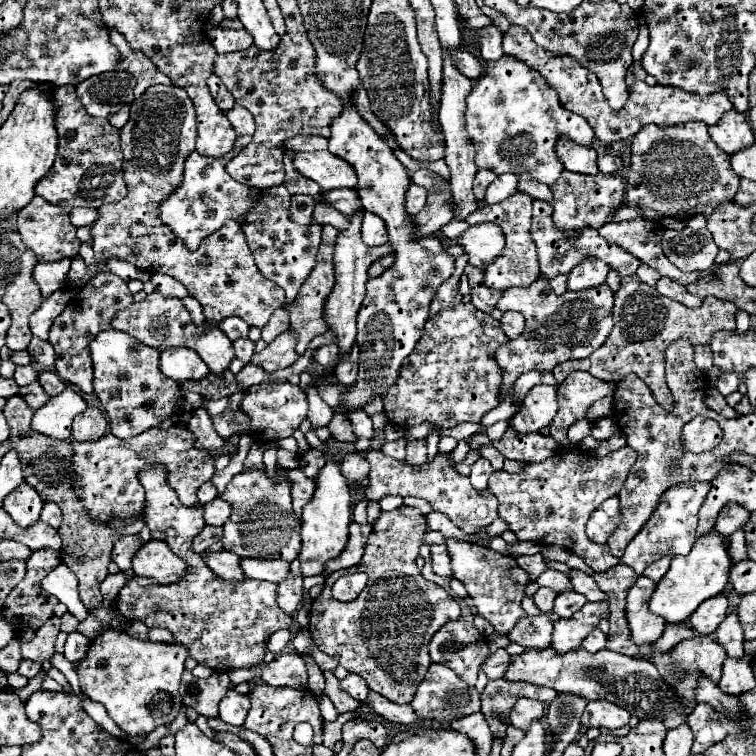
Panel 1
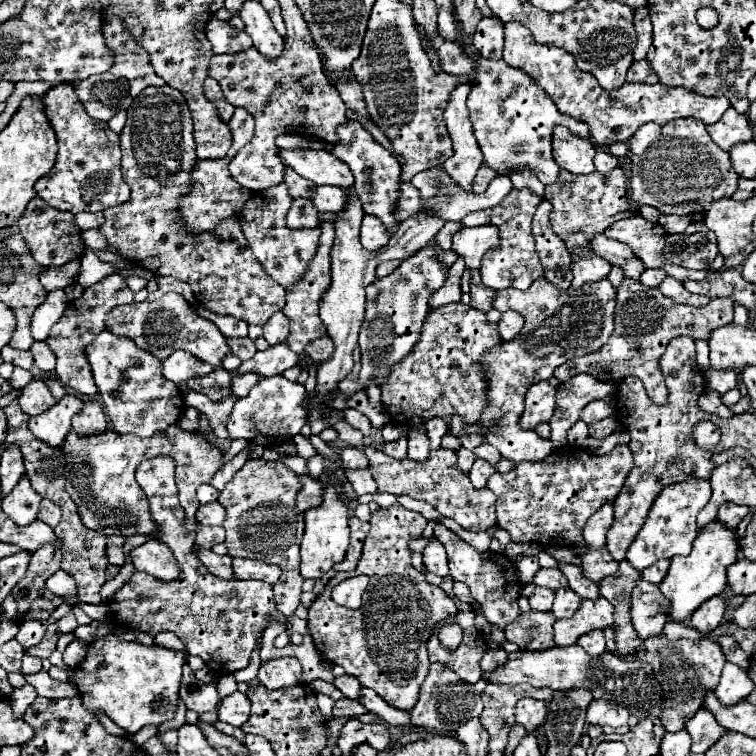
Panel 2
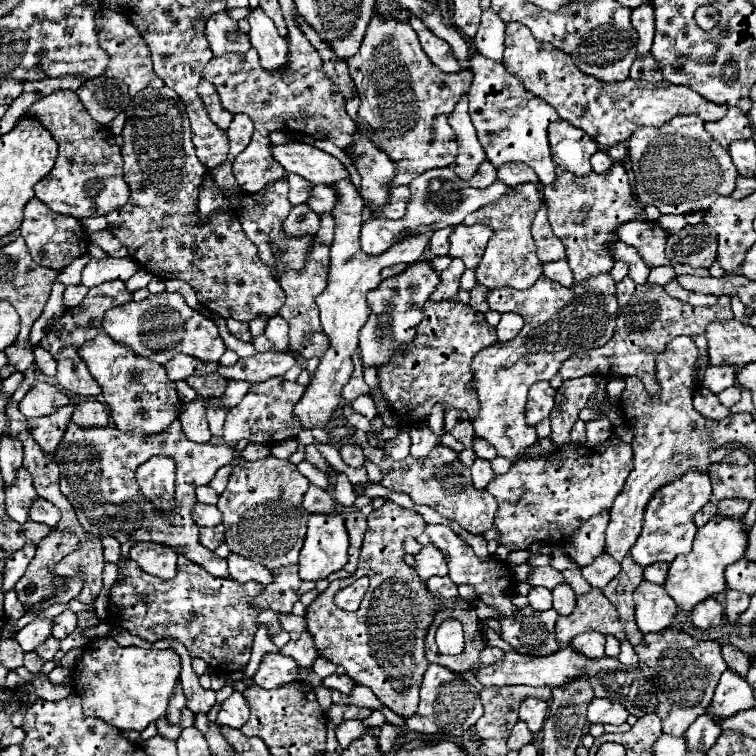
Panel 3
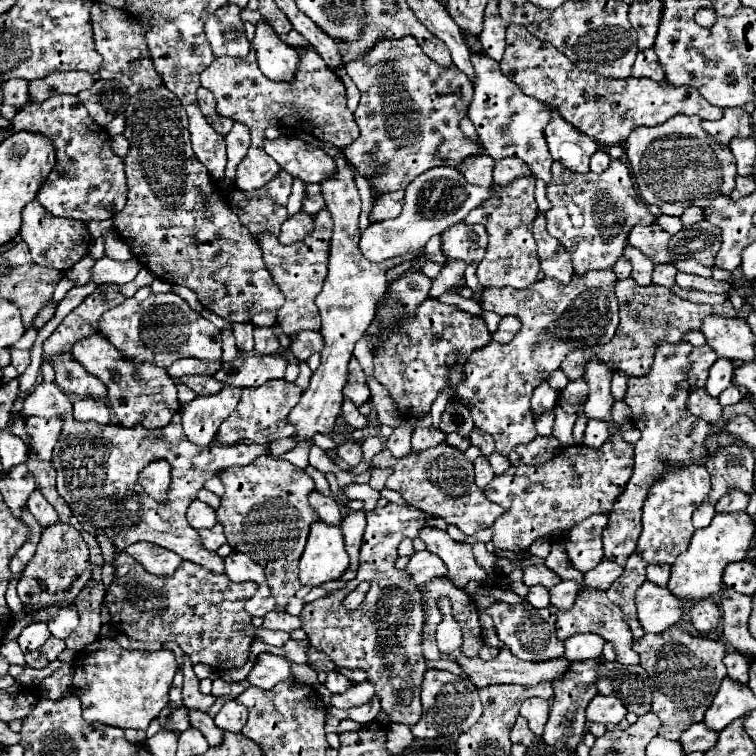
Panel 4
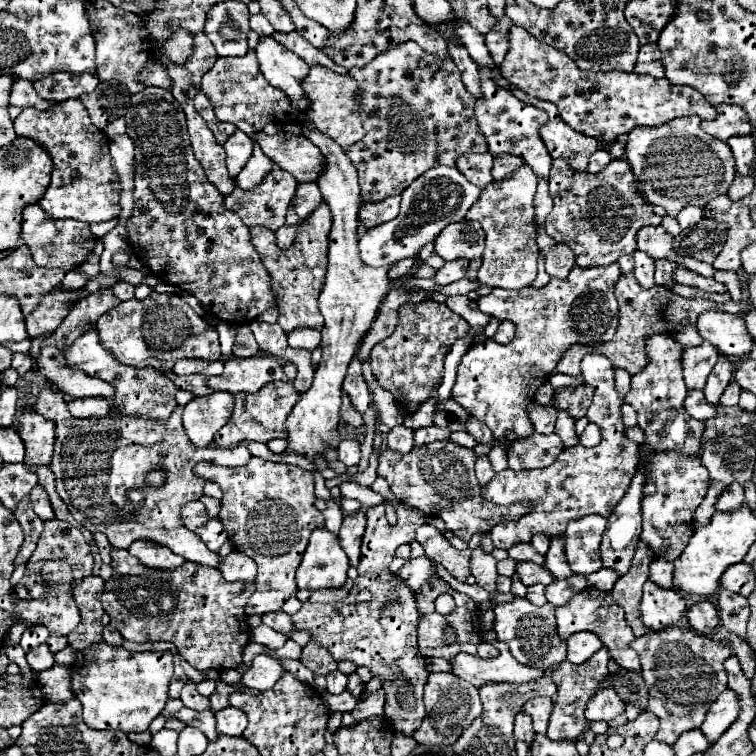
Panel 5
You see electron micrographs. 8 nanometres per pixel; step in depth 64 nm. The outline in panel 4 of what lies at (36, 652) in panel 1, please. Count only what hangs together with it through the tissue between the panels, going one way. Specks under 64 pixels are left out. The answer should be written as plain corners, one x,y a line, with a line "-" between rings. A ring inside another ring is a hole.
50,636
50,638
46,640
46,644
42,646
42,652
44,652
44,654
46,654
46,658
52,662
52,660
56,660
56,656
58,656
64,648
66,648
64,640
58,640
58,638

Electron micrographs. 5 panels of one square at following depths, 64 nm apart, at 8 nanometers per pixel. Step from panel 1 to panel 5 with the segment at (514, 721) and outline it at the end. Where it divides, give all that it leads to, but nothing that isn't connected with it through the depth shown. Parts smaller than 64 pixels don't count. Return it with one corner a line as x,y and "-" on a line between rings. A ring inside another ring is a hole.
534,698
534,700
528,700
524,704
524,712
532,716
534,720
534,730
538,734
546,734
546,728
548,728
548,718
550,718
550,712
552,712
552,706
554,702
550,698

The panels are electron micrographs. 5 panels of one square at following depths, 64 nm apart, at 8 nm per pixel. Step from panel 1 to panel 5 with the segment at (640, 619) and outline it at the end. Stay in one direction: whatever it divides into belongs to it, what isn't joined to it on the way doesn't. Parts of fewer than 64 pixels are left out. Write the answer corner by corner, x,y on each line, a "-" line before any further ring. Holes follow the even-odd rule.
646,582
640,612
650,630
662,630
674,626
684,616
686,600
678,590
664,590
654,582

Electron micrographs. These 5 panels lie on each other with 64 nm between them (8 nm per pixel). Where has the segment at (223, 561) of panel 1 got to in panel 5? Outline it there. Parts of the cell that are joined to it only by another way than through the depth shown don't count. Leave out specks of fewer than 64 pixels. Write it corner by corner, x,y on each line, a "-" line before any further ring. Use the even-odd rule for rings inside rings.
50,384
42,390
42,394
36,400
34,410
42,414
46,420
54,420
56,424
56,444
54,444
54,456
50,462
50,470
56,476
56,490
64,504
68,506
70,514
82,524
82,528
90,532
104,532
108,536
108,542
114,548
128,548
136,540
158,540
158,544
168,546
174,554
182,556
188,562
196,562
202,566
218,566
218,554
210,552
206,544
202,544
200,536
192,530
184,528
180,520
180,510
184,504
199,500
202,496
202,488
206,483
198,478
192,468
198,462
210,462
218,466
242,466
246,460
252,458
248,448
244,444
238,444
236,448
198,448
190,442
182,428
182,406
178,406
168,420
150,420
144,416
122,416
122,414
108,414
102,420
98,418
86,418
78,420
72,418
68,412
68,404
62,400
58,392
52,390
-
152,470
164,470
166,480
162,488
150,488
144,478

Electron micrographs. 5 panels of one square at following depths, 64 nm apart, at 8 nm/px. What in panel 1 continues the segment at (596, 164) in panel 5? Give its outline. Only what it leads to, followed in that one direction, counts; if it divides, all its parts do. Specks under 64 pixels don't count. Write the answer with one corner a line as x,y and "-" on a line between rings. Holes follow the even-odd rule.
598,154
598,170
604,174
614,174
620,172
622,160
618,154

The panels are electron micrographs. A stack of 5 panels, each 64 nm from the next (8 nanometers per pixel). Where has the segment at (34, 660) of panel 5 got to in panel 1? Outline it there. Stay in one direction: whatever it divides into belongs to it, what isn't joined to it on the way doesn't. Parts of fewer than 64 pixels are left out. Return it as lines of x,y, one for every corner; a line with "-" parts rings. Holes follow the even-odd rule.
22,660
22,662
20,662
20,668
18,668
18,672
20,672
22,676
26,676
26,678
34,678
40,670
42,670
42,666
40,666
40,664
34,664
34,662
30,662
30,660

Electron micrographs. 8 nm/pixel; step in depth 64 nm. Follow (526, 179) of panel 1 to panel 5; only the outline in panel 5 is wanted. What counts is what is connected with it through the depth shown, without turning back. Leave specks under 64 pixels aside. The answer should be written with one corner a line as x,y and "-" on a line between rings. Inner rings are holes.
498,156
494,158
494,168
492,168
492,176
494,180
502,180
506,174
512,174
514,170
518,170
524,164
524,160
520,160
520,156

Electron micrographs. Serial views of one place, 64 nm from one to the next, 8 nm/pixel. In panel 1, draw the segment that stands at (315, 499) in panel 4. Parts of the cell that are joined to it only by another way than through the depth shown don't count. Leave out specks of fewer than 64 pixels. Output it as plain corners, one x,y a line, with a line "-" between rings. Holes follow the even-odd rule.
286,470
290,480
292,480
292,504
294,504
294,514
300,516
302,508
312,500
314,496
314,480
304,476
300,470

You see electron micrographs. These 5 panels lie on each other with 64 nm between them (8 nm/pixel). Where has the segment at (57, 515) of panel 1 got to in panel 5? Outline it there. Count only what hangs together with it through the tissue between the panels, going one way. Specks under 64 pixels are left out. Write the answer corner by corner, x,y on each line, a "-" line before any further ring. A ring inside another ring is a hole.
38,484
32,492
30,492
30,498
32,498
32,508
34,512
42,518
42,520
52,520
54,518
54,512
50,508
50,500
46,496
46,490

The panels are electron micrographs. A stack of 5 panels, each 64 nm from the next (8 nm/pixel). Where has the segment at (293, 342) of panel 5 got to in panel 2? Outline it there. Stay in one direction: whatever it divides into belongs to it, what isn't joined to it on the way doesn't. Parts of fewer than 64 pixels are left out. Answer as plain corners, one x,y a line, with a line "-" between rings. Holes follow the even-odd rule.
320,336
320,338
312,340
312,342
304,348
304,354
306,354
310,360
314,360
314,362
324,362
324,360
328,360
328,358
332,356
332,352
334,352
334,344
332,344
332,340
330,340
328,336

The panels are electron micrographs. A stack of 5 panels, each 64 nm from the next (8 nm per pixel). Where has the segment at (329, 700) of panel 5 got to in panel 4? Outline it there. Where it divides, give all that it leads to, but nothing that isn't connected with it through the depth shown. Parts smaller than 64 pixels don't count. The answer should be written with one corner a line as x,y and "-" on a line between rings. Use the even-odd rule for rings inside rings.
360,682
360,684
356,684
356,686
352,686
352,688
350,688
348,692
344,692
344,694
332,694
330,706
348,710
348,708
366,704
374,694
375,689
370,682

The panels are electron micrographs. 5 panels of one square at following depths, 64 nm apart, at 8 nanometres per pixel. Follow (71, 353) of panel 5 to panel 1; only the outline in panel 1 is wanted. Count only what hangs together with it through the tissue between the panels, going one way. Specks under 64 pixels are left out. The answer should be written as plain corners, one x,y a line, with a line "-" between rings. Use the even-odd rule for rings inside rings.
108,328
90,342
90,356
94,366
94,392
110,418
110,432
116,438
124,440
150,428
170,428
180,424
184,414
182,388
160,372
160,354
154,352
154,348
146,348
132,336

